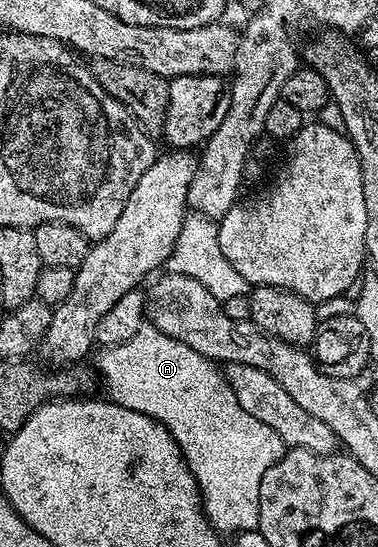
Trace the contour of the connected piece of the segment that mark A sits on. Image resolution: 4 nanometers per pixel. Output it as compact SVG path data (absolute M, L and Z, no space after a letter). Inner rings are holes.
M150 324L142 326L133 340L98 352L97 374L101 386L107 389L106 397L121 408L149 416L170 432L197 480L203 511L216 531L258 531L261 476L265 476L265 472L281 460L285 447L281 436L277 436L269 424L261 424L261 420L249 416L249 412L237 404L237 396L233 396L233 388L229 388L222 369L216 368L211 359L201 356L201 352L193 352L189 344L165 336L165 332Z

